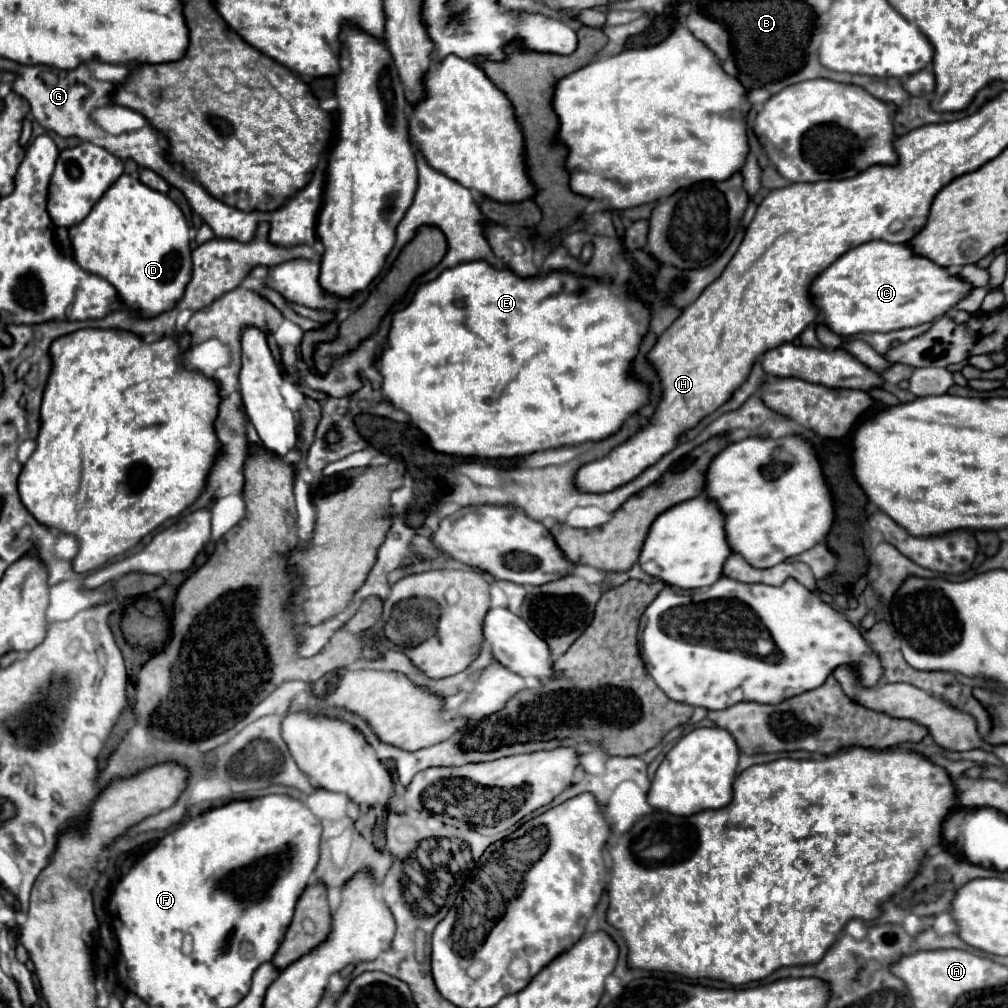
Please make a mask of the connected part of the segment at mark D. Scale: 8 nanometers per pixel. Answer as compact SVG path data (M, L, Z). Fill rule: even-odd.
M121 174L107 188L89 216L69 228L69 236L79 266L107 280L127 306L137 304L143 314L171 310L191 278L191 240L181 208L167 194L151 190L129 174Z

